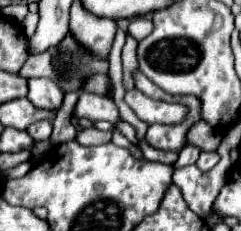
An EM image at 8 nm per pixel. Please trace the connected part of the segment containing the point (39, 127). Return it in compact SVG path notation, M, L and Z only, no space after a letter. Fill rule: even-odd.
M40 120L32 126L28 126L28 134L38 142L38 140L48 140L52 134L52 122L50 120Z

